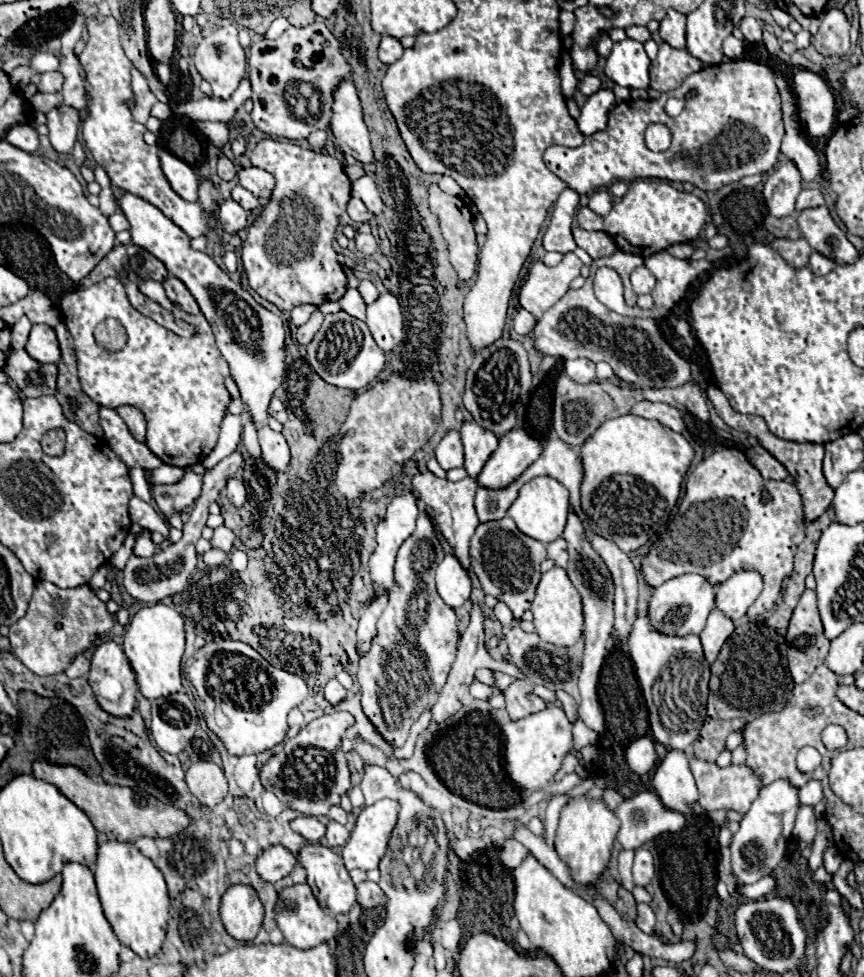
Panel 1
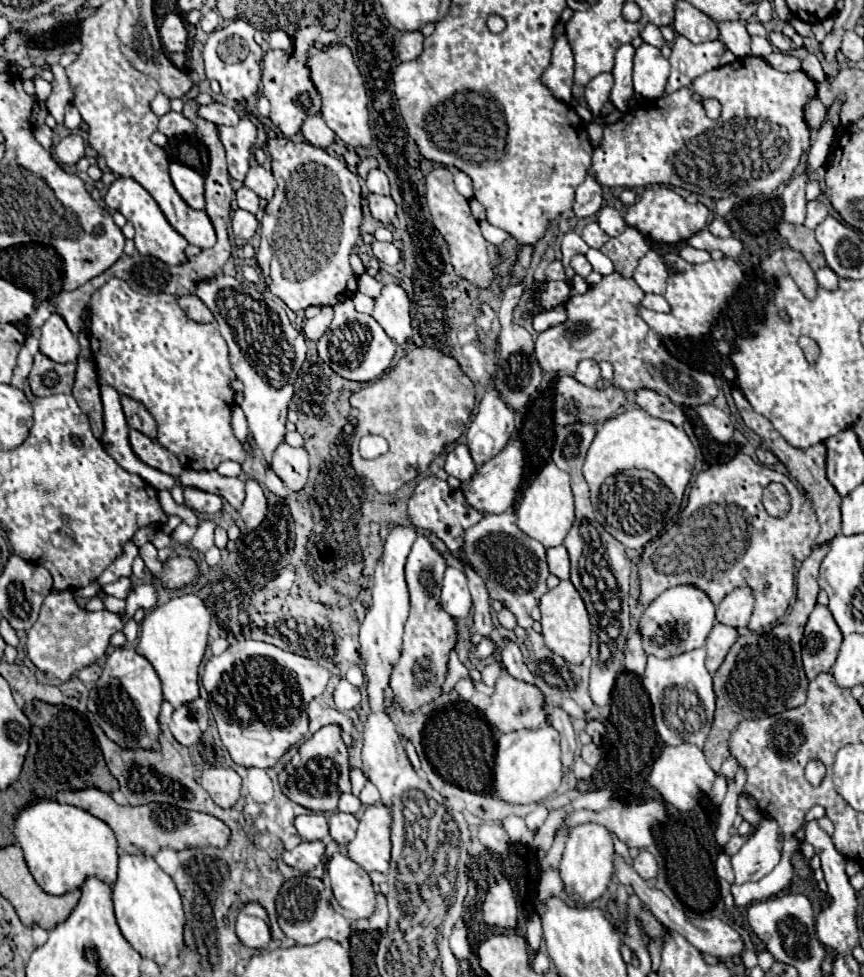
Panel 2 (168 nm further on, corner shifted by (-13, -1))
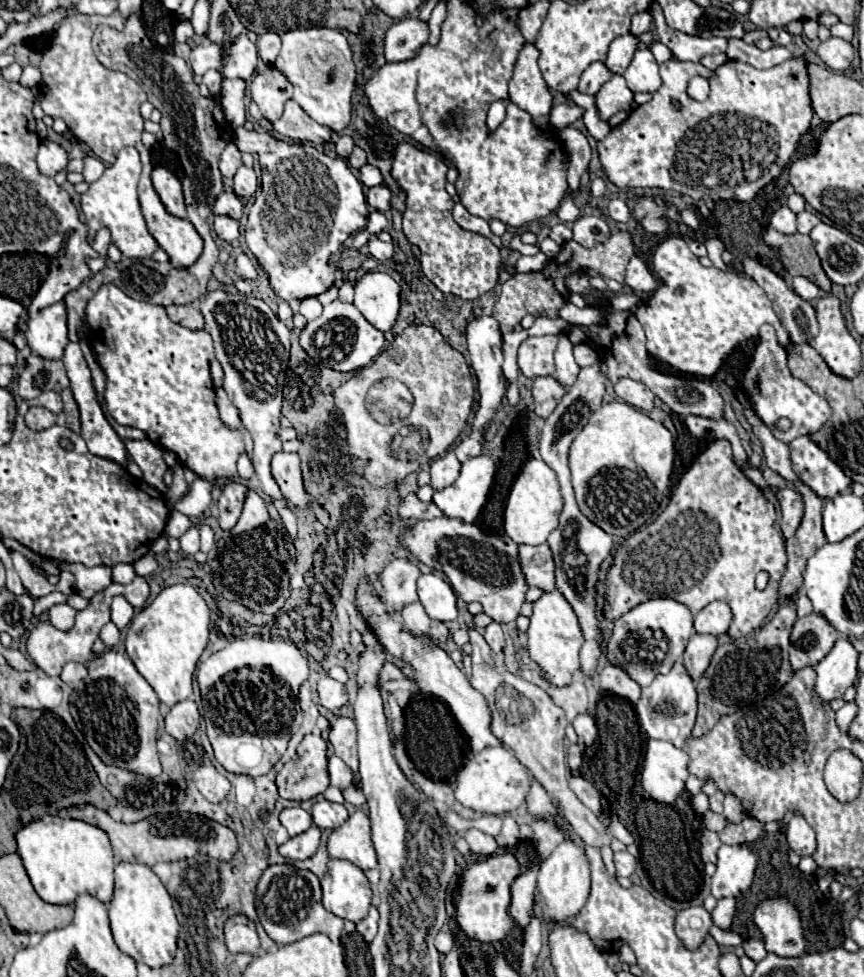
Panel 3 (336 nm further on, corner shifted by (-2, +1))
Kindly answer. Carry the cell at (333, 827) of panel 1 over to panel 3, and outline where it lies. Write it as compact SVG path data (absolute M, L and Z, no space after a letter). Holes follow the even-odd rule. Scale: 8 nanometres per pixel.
M318 800L312 806L312 820L320 830L334 830L346 822L348 814L342 804L334 804L328 800Z

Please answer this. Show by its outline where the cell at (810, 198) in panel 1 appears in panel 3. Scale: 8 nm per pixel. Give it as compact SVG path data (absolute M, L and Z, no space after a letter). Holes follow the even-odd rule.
M804 210L804 212L798 214L798 232L800 232L800 234L810 234L810 230L812 230L818 222L820 222L820 220L816 218L816 214Z

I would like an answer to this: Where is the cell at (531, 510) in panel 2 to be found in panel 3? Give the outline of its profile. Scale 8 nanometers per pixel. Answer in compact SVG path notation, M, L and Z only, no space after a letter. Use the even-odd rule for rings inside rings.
M528 460L518 474L512 492L508 496L504 512L504 530L516 544L544 544L548 534L558 526L558 514L562 512L562 494L554 470L544 460Z

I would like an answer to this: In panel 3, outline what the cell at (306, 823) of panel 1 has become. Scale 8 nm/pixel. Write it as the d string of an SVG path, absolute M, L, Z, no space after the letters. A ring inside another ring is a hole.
M294 806L294 808L284 808L280 812L280 822L288 830L290 836L298 836L312 826L312 816L304 808Z

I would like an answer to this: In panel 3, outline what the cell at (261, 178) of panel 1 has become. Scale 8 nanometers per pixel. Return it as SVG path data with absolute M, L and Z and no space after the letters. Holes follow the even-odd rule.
M242 166L234 176L234 192L242 198L250 198L254 196L256 190L258 190L258 178L254 174L254 168Z

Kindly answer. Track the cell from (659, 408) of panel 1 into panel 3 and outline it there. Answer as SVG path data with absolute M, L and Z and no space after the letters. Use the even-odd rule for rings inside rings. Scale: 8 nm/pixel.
M620 378L618 384L614 386L614 392L618 398L622 398L624 402L632 404L638 410L644 412L654 410L654 394L642 382L636 382L632 378Z

